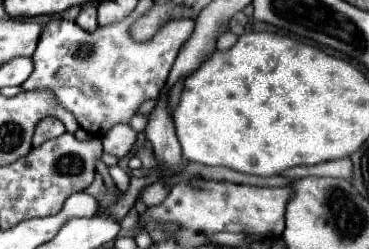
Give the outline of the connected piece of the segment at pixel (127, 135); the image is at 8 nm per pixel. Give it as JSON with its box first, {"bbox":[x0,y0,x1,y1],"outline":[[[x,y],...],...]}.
{"bbox":[102,124,136,158],"outline":[[[118,124],[114,126],[114,130],[108,130],[104,136],[102,136],[102,144],[104,144],[104,152],[106,154],[112,154],[116,158],[124,158],[134,142],[136,142],[136,130],[132,130],[132,126],[128,124]]]}

